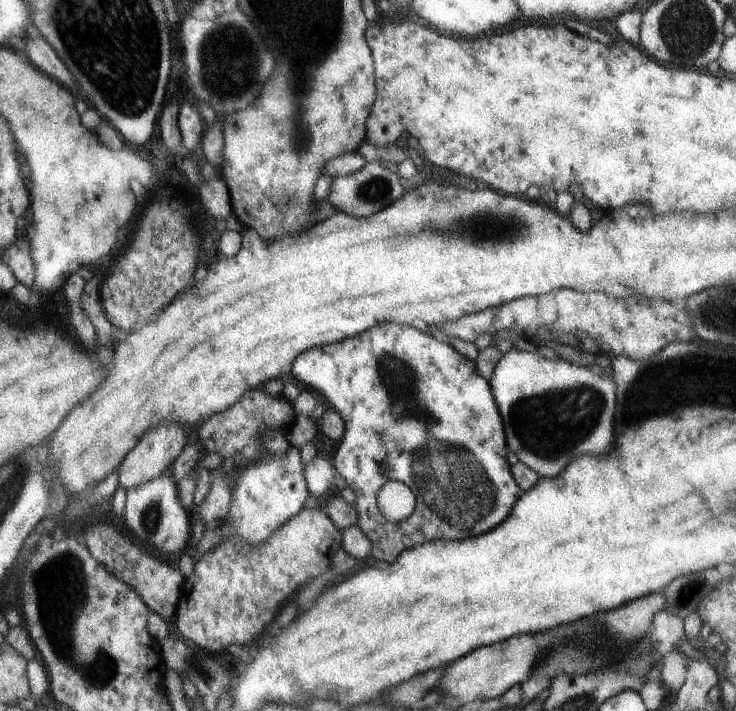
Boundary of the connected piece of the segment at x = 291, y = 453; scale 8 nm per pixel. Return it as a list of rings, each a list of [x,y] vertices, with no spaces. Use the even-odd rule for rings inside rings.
[[[291,446],[286,456],[271,455],[258,460],[256,463],[247,464],[244,467],[244,471],[240,472],[240,476],[238,476],[236,490],[231,492],[231,505],[229,506],[229,516],[226,520],[234,526],[235,535],[231,537],[243,538],[251,545],[260,544],[285,522],[288,522],[296,514],[299,514],[304,509],[304,504],[306,504],[309,496],[311,494],[303,475],[303,463],[300,459],[300,451],[296,450],[293,446]]]

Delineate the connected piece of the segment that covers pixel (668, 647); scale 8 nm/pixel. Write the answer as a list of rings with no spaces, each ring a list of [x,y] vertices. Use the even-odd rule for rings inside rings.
[[[660,610],[654,615],[648,635],[655,646],[657,657],[661,659],[675,649],[678,640],[686,640],[683,620],[665,610]]]

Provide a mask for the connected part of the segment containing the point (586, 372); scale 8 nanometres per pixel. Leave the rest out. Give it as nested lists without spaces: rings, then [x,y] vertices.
[[[513,348],[503,354],[494,367],[490,380],[491,393],[503,420],[507,447],[516,458],[542,478],[558,476],[572,458],[580,454],[604,454],[610,450],[614,438],[614,381],[608,376],[570,363],[559,356],[555,360],[543,357],[538,350],[521,351]]]

